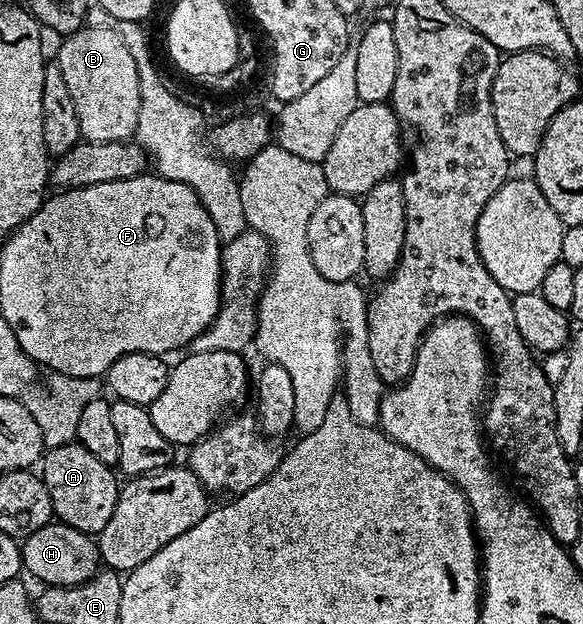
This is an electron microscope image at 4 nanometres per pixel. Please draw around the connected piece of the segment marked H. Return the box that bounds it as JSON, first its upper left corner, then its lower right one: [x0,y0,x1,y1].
[22,520,101,586]

